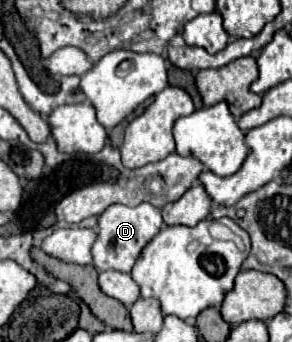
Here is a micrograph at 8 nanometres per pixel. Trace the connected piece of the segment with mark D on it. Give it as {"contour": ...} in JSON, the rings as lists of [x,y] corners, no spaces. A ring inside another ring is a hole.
{"contour":[[[142,202],[140,206],[124,206],[124,204],[112,204],[108,206],[100,218],[98,218],[98,238],[92,246],[92,256],[94,256],[94,266],[98,270],[118,270],[118,272],[130,272],[132,266],[136,264],[140,252],[160,232],[162,228],[162,214],[156,206]]]}

